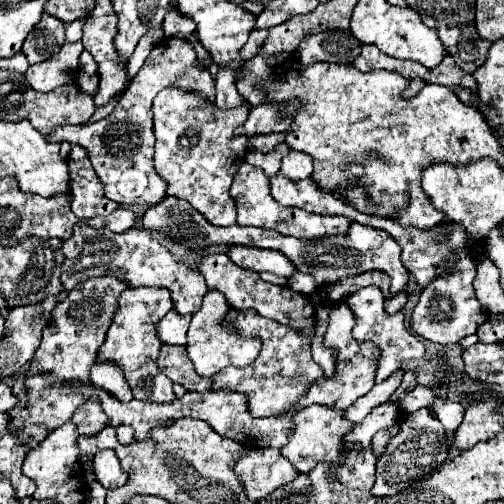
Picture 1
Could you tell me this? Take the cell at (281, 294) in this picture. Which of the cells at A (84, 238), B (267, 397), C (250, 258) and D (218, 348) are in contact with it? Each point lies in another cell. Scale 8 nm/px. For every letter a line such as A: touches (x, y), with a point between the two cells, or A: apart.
A: touches (204, 280)
B: touches (273, 320)
C: touches (241, 266)
D: touches (224, 296)

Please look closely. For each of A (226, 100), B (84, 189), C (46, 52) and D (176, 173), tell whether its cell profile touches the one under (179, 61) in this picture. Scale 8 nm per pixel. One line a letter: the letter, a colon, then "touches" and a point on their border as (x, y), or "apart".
A: touches (214, 91)
B: touches (95, 172)
C: apart
D: touches (153, 129)

